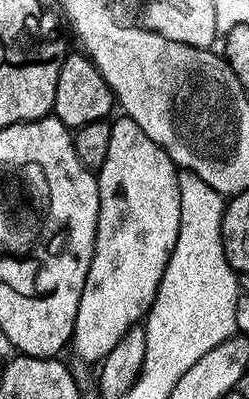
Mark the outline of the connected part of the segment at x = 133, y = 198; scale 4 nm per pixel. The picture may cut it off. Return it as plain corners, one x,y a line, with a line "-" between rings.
117,115
111,126
110,150
98,173
96,245
70,341
82,359
93,362
103,360
126,330
147,317
180,229
176,163
128,116

